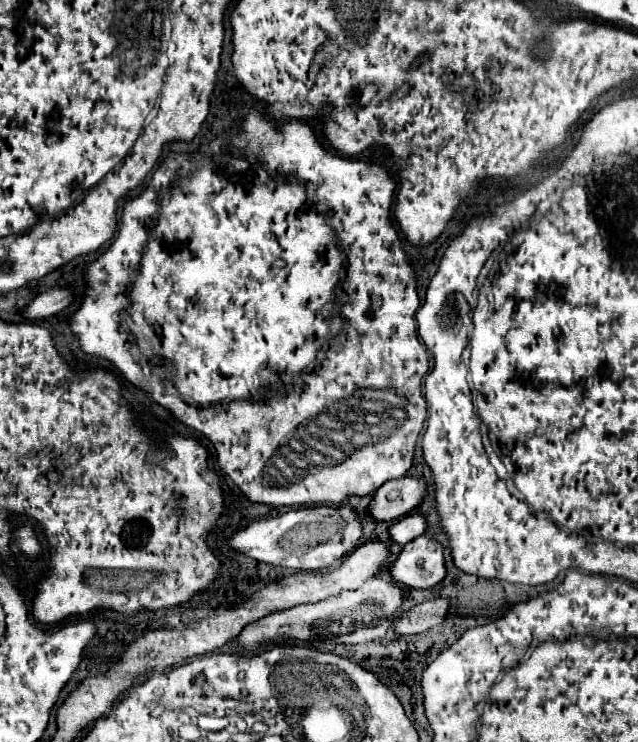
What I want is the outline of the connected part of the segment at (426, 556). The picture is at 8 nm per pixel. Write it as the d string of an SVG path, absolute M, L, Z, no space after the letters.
M425 535L407 543L401 555L389 565L393 581L403 587L431 589L447 575L443 545Z

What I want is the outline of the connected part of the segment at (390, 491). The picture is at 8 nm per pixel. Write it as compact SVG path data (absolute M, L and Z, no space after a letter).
M405 475L381 485L369 505L371 517L377 521L391 521L409 515L417 509L427 495L427 481L421 477Z

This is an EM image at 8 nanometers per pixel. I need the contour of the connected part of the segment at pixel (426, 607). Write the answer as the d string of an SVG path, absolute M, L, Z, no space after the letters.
M435 597L431 601L425 601L421 605L415 605L409 611L403 611L401 621L397 623L397 633L401 635L417 635L431 627L441 625L449 615L449 599L447 597Z

